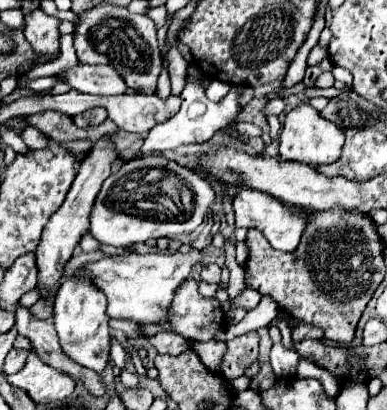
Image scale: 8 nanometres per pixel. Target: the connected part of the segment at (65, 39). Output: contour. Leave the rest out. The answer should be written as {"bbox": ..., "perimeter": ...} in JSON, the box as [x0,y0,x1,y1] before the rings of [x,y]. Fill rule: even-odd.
{"bbox":[18,34,79,88],"perimeter":[[[71,34],[60,35],[60,53],[55,61],[46,64],[40,64],[21,75],[18,80],[18,88],[23,88],[31,80],[39,77],[52,76],[62,71],[68,70],[79,63],[76,51],[73,46],[73,37]]]}

